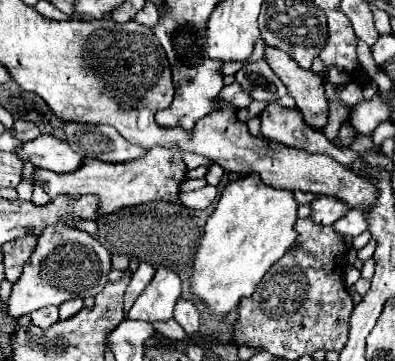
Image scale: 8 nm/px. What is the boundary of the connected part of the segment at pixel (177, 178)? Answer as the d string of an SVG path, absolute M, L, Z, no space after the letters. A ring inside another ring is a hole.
M153 146L145 152L145 156L139 156L137 160L129 160L129 162L107 163L85 158L83 168L79 168L79 172L57 174L49 170L37 170L35 180L41 180L51 200L59 194L71 194L71 196L97 194L101 198L103 214L111 214L117 208L137 206L137 204L151 202L151 200L165 200L165 202L179 204L177 186L181 180L185 180L185 170L187 166L183 162L183 152L177 146L171 146L171 148Z

